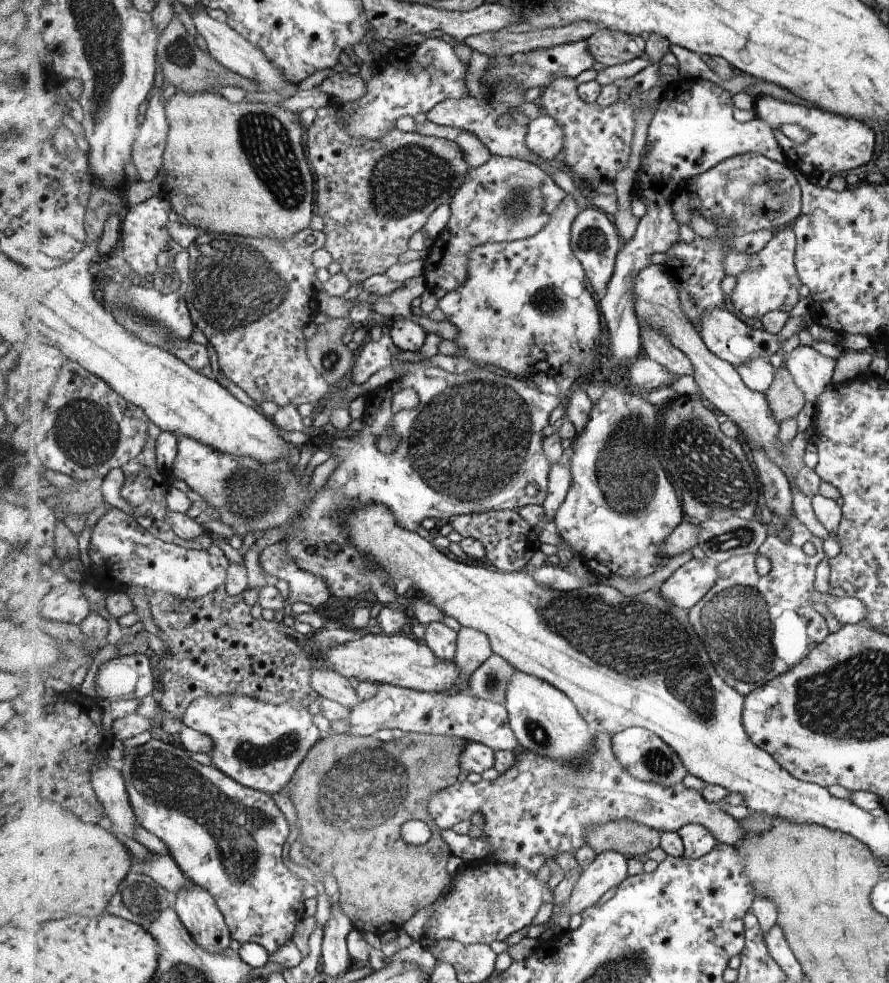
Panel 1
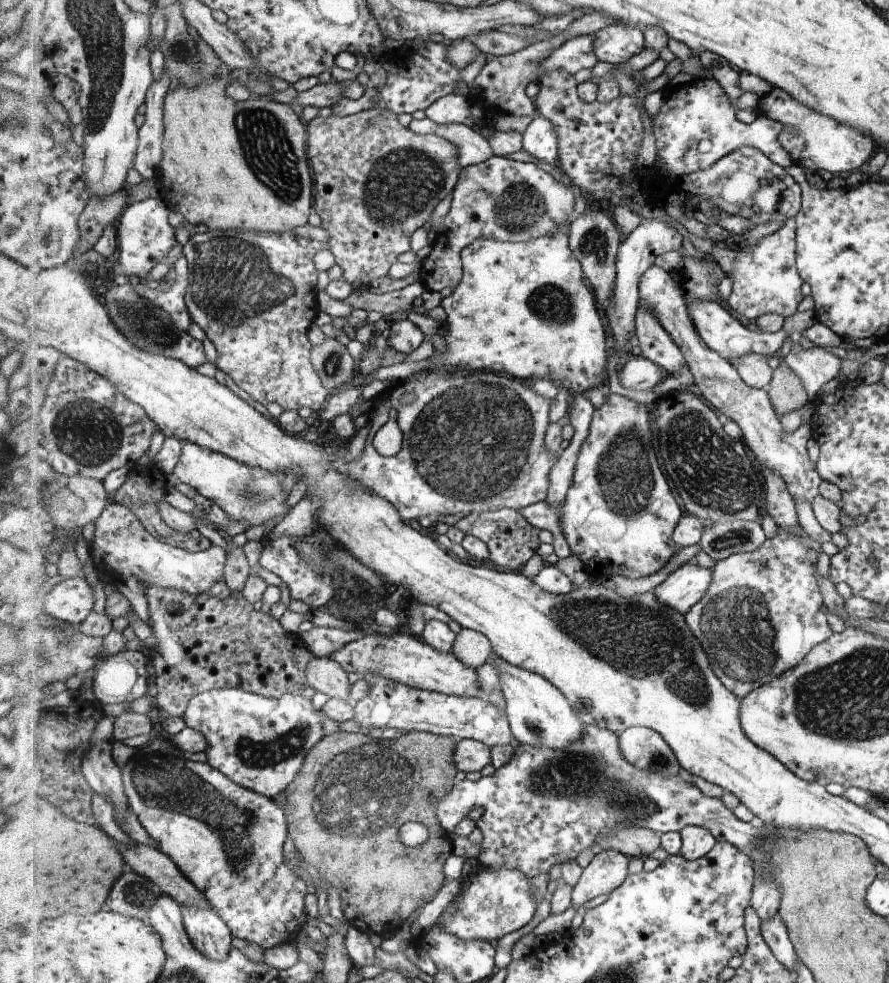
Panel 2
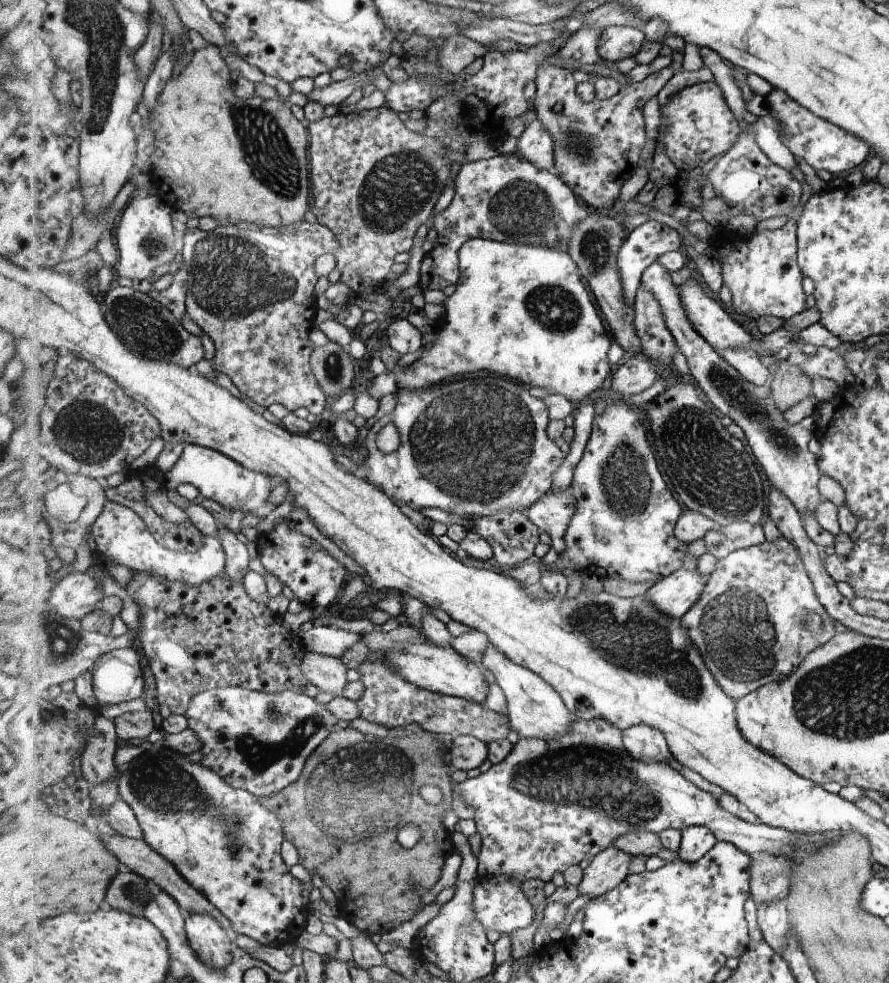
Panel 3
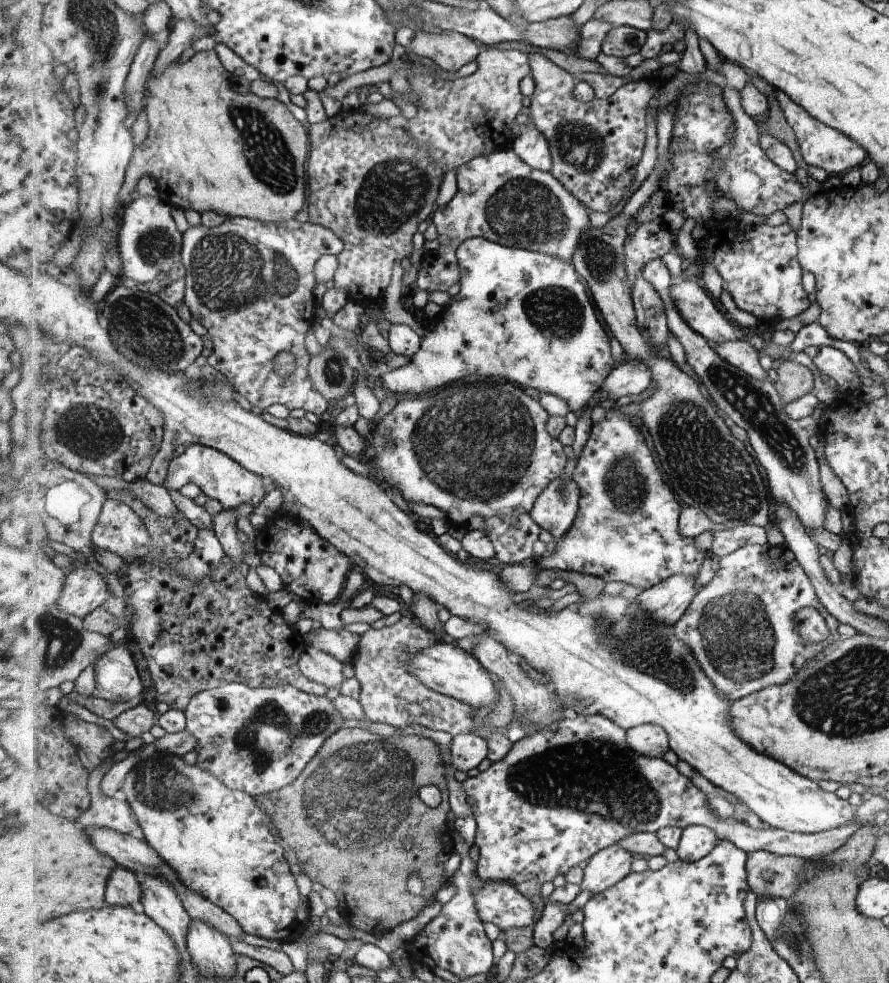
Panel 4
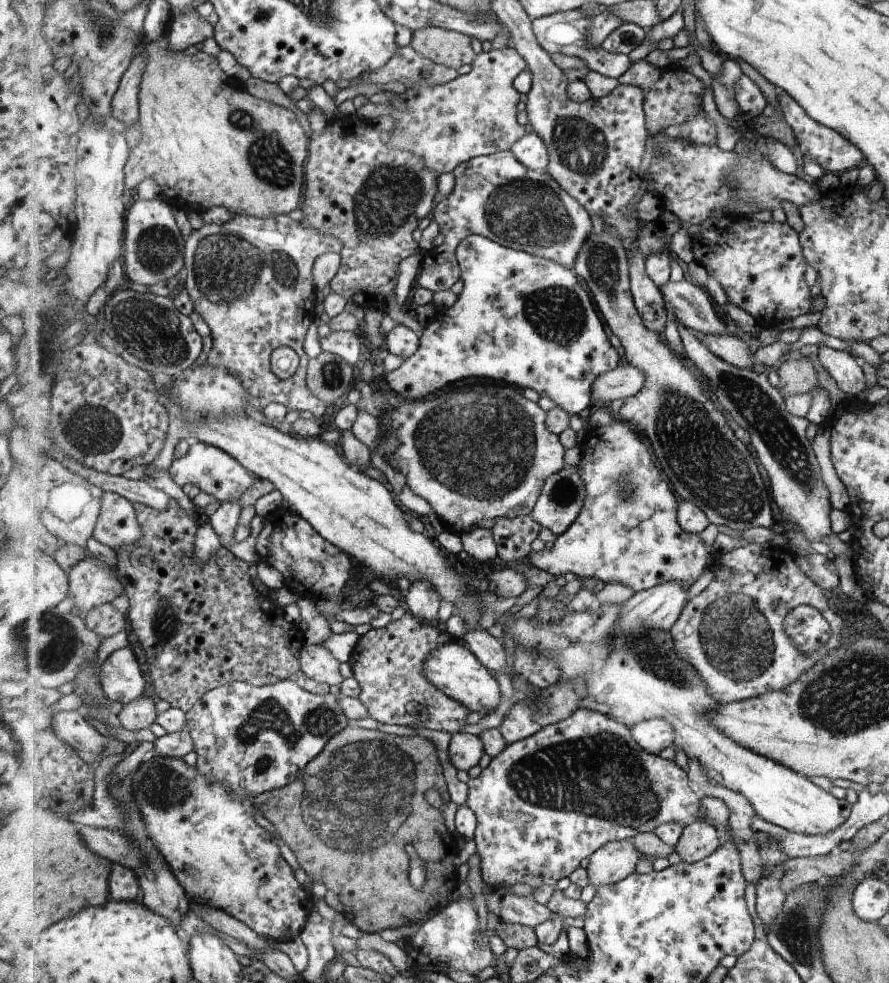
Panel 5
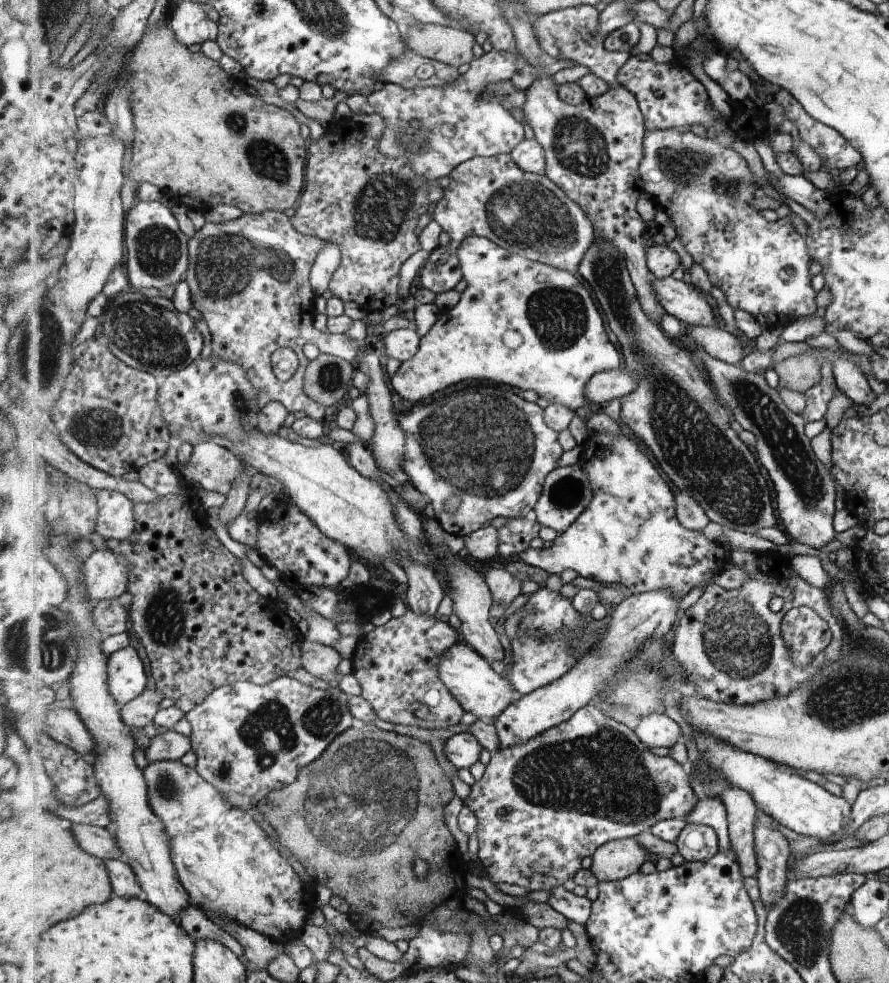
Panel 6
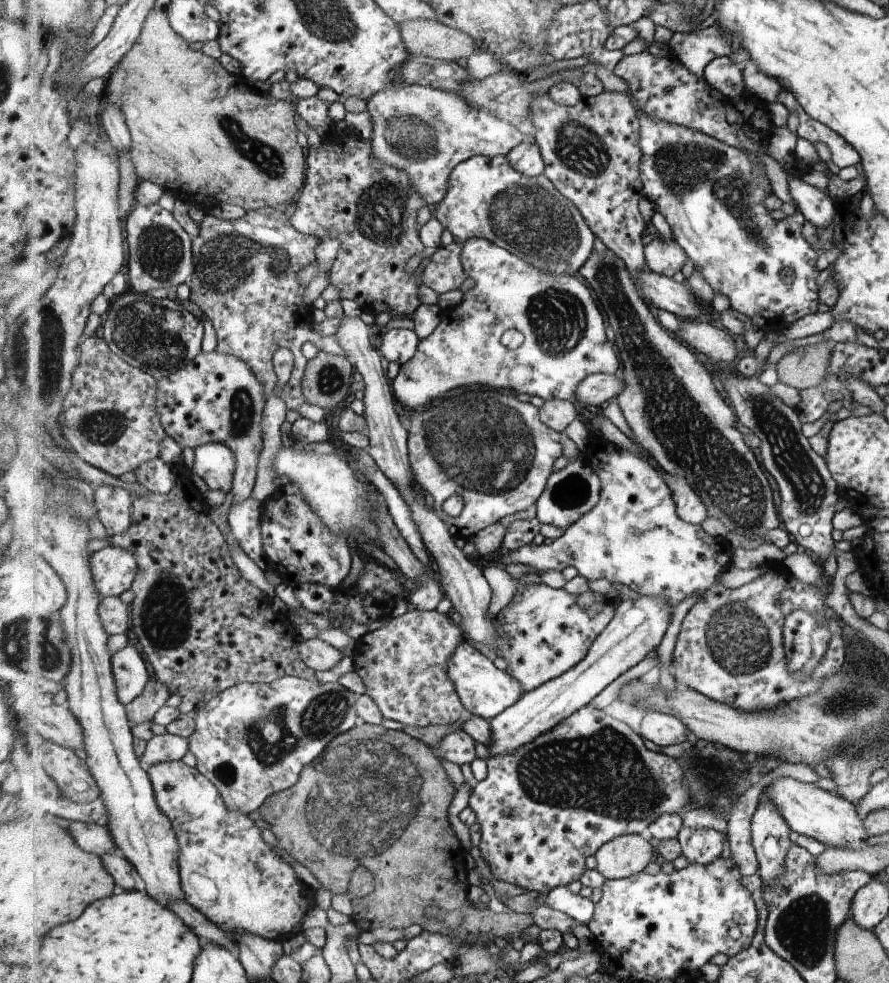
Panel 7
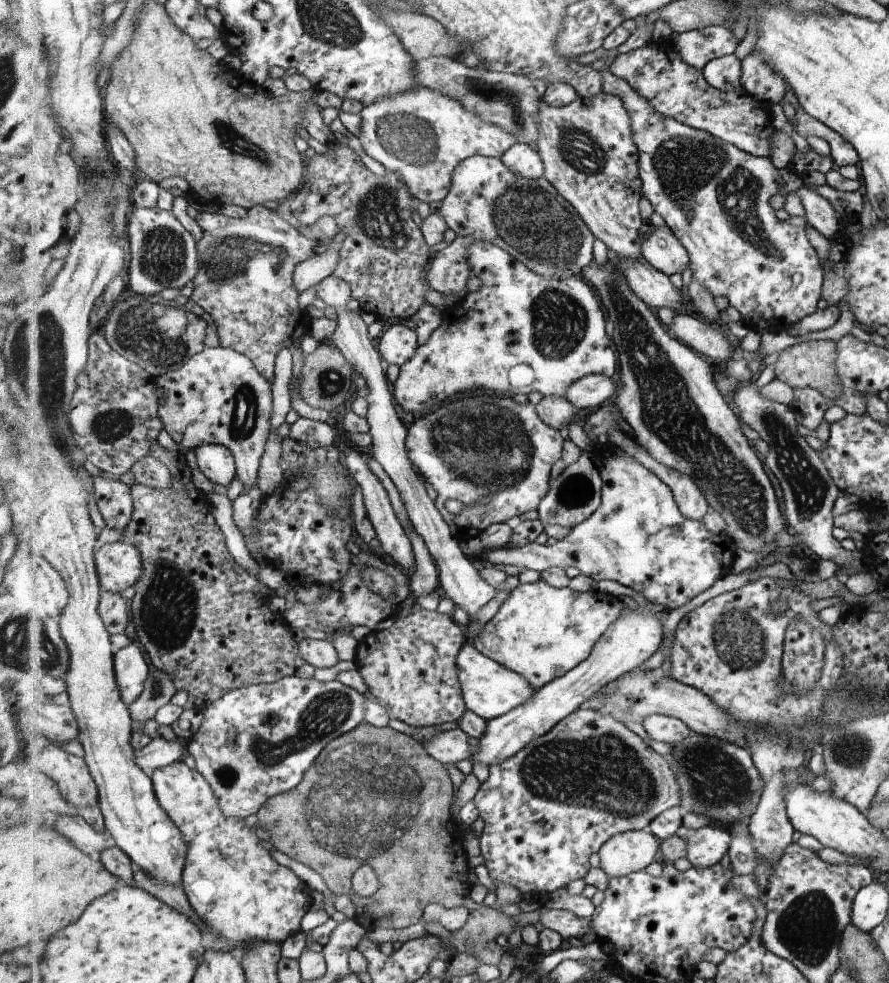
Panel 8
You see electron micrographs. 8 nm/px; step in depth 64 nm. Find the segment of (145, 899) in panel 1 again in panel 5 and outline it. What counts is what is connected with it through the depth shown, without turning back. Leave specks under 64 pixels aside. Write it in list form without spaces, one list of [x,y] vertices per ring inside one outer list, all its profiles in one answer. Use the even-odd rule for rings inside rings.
[[[113,863],[110,874],[111,898],[118,901],[137,901],[143,896],[139,873],[121,863]]]

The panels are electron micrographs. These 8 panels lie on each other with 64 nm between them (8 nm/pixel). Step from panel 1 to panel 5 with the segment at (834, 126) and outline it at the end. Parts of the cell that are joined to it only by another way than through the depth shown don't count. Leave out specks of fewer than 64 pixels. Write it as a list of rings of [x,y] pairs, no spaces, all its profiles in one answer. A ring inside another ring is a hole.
[[[777,90],[777,100],[782,110],[783,118],[795,132],[799,144],[799,152],[809,155],[827,173],[842,173],[851,168],[857,168],[863,164],[866,156],[848,138],[845,138],[840,131],[829,128],[827,125],[817,122],[806,110],[797,102],[793,95],[786,90]]]

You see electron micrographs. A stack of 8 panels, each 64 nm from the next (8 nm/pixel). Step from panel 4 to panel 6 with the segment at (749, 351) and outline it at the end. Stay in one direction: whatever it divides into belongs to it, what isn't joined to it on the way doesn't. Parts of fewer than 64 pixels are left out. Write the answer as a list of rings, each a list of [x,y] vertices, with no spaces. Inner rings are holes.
[[[698,326],[684,328],[693,337],[696,345],[707,351],[716,359],[729,364],[739,365],[748,352],[743,352],[743,345],[739,338],[723,330],[723,328],[712,326]]]

